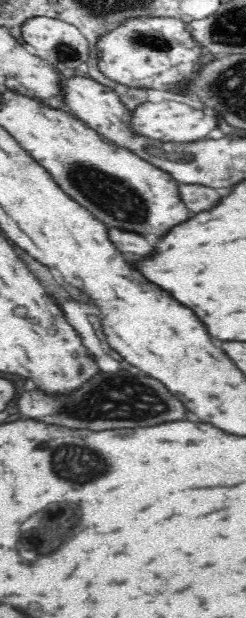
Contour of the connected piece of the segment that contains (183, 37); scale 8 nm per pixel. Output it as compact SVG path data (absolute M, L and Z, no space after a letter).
M137 16L123 20L117 28L103 32L95 46L91 46L91 56L97 60L99 72L119 84L129 88L153 88L175 92L181 90L193 76L193 62L201 54L201 46L193 42L189 24L181 18L169 16Z

